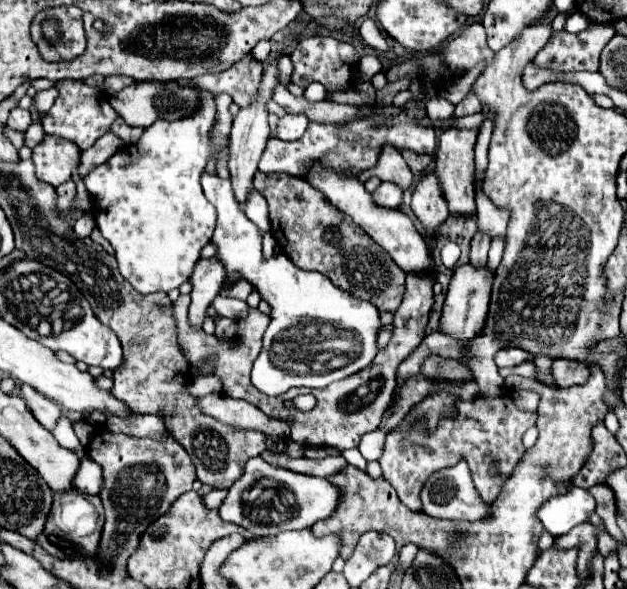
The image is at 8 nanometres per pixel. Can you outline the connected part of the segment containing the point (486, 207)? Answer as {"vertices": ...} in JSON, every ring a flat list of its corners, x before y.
{"vertices":[[481,187,475,189,475,199,477,199,477,225,479,231,489,233,491,237,497,235,505,235,507,231,507,223,509,223,509,211,505,207,497,207,485,193]]}

